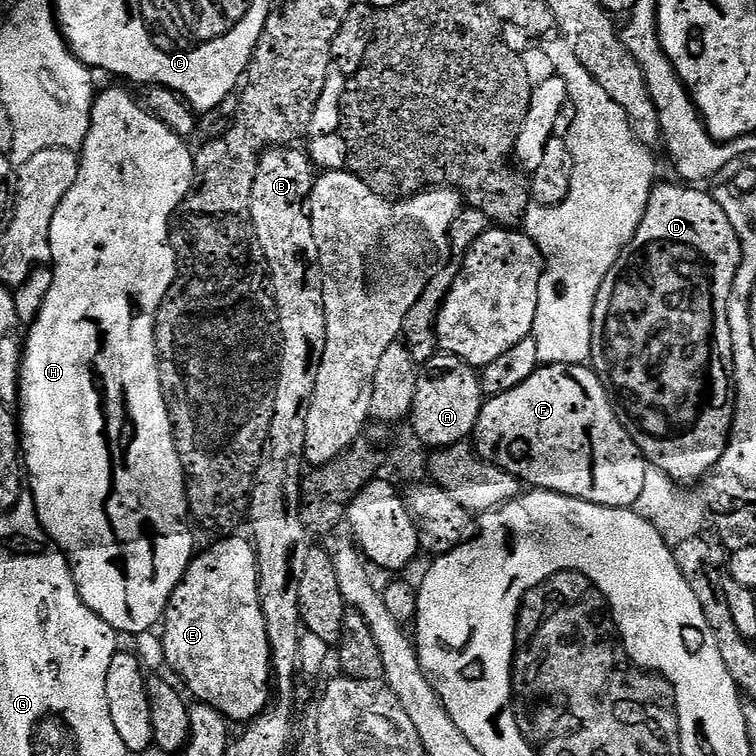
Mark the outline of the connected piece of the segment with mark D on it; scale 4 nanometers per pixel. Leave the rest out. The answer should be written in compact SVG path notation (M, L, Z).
M657 183L650 194L650 202L646 206L646 214L636 231L636 237L628 243L627 248L620 251L610 274L602 282L598 290L598 298L594 302L592 315L592 355L591 367L604 383L609 397L620 417L620 424L630 434L630 438L640 448L640 452L651 467L662 470L671 480L689 486L700 480L711 468L720 463L722 454L728 445L728 437L732 435L732 414L734 411L734 376L730 371L730 360L727 355L712 349L712 331L716 328L716 304L712 301L712 282L732 283L742 260L741 246L732 227L730 219L722 206L707 191L699 192L696 186Z

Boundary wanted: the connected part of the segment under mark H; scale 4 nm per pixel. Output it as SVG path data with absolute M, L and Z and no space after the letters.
M108 88L104 93L102 91L95 97L92 106L92 117L90 118L89 134L85 138L82 151L79 153L79 168L77 170L77 180L73 182L69 192L61 200L56 213L53 214L53 220L47 223L49 228L48 240L52 247L52 258L50 263L50 275L52 278L52 285L46 294L46 302L42 302L42 310L38 314L38 318L27 329L28 344L23 345L22 359L20 361L20 395L18 397L18 435L20 437L20 447L22 449L22 464L28 472L32 475L32 489L30 495L32 497L32 504L36 507L36 517L40 520L40 527L44 529L49 540L60 549L68 558L68 569L72 572L72 577L76 583L78 594L82 598L82 602L94 614L98 614L98 618L102 618L102 622L106 622L117 634L124 632L128 636L140 636L143 632L148 632L152 627L159 625L164 619L164 612L168 608L170 598L174 594L174 590L180 585L180 580L184 577L184 572L188 569L189 564L194 559L194 551L192 547L195 546L196 540L192 537L193 525L190 523L190 513L188 511L188 494L186 491L186 477L184 474L184 467L178 458L178 450L176 449L176 439L172 433L171 427L164 426L164 428L143 428L143 424L152 424L159 416L162 416L161 409L164 408L164 391L160 385L160 363L156 360L156 315L162 306L162 302L166 298L166 294L172 288L172 283L176 280L176 273L178 271L176 266L176 251L172 249L170 243L170 223L172 217L175 215L177 208L181 202L188 196L189 189L192 188L194 183L194 152L190 147L187 148L185 141L181 137L176 136L171 130L166 127L160 117L153 114L143 103L138 102L128 92L123 92L120 88Z

